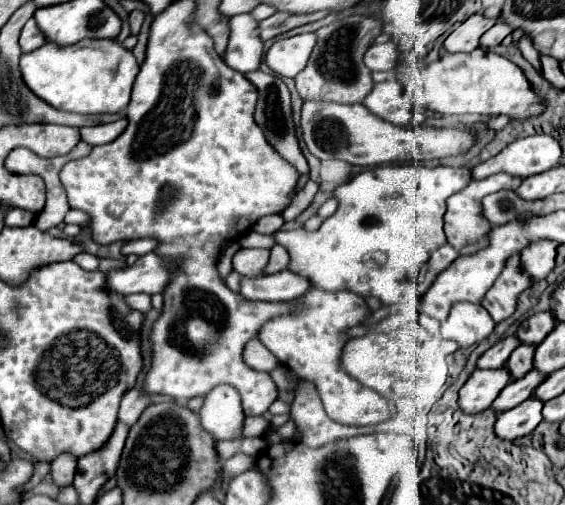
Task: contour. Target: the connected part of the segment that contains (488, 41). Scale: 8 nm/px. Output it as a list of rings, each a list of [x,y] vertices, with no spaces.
[[[497,20],[497,24],[495,26],[491,26],[483,36],[481,36],[481,40],[479,40],[479,46],[485,46],[485,48],[493,48],[493,46],[497,46],[497,44],[501,44],[501,40],[507,36],[511,32],[511,28],[505,24],[505,22],[501,22],[501,20]]]

